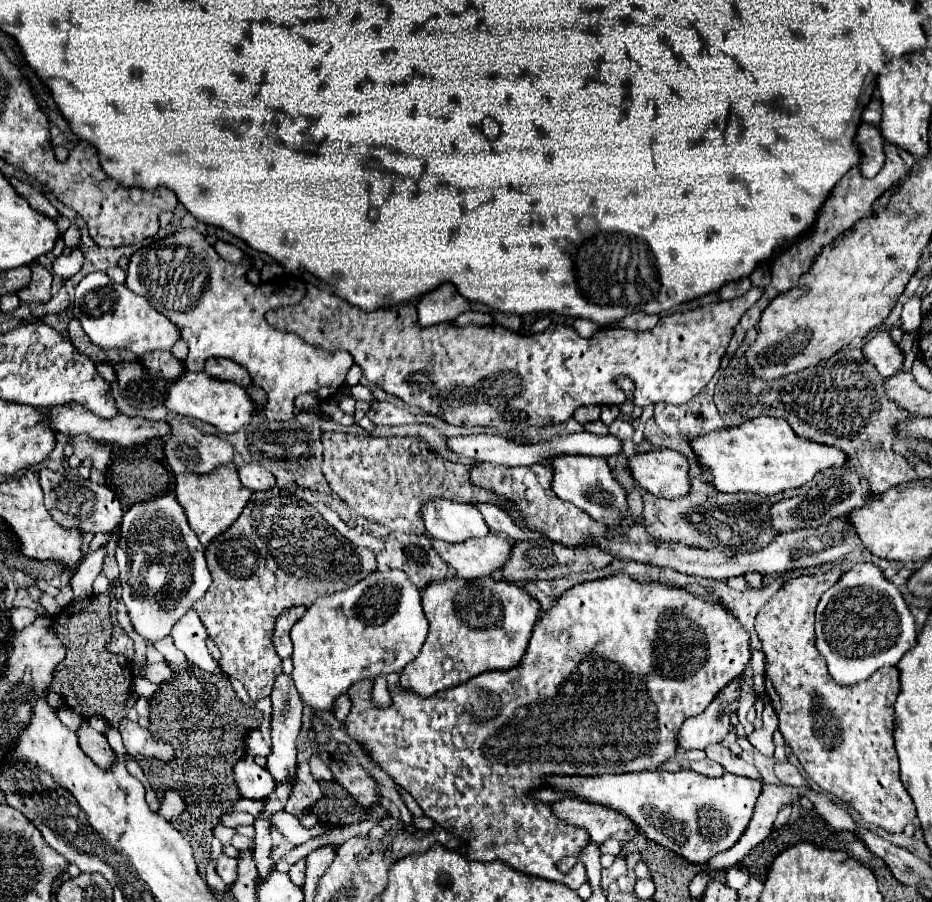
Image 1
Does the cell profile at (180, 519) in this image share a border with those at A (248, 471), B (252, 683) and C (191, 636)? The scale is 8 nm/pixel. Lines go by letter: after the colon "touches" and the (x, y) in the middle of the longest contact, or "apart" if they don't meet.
A: apart
B: touches (211, 579)
C: touches (182, 616)

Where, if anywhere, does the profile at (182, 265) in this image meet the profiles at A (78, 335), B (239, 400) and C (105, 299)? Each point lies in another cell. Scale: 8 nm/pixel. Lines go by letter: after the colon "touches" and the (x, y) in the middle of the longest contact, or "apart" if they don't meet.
A: apart
B: touches (195, 371)
C: touches (154, 308)

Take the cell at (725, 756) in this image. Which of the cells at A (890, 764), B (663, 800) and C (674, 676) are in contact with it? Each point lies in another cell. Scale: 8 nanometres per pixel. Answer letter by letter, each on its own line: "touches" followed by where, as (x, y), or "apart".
A: apart
B: touches (744, 776)
C: apart

